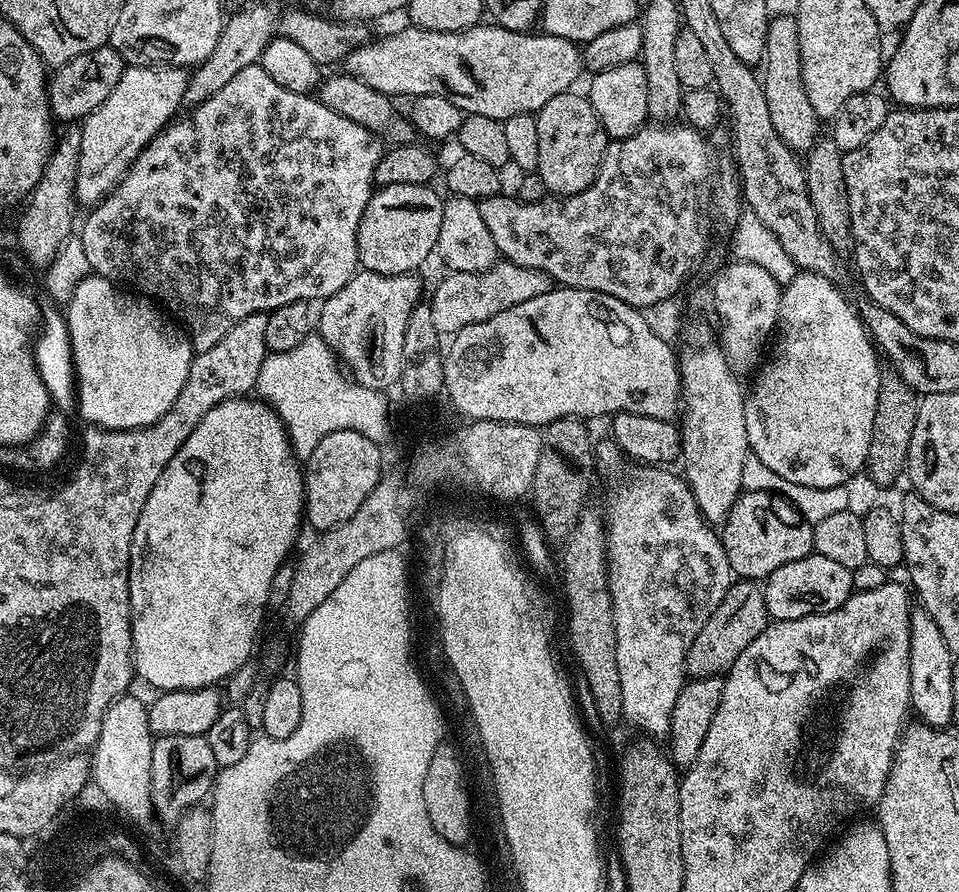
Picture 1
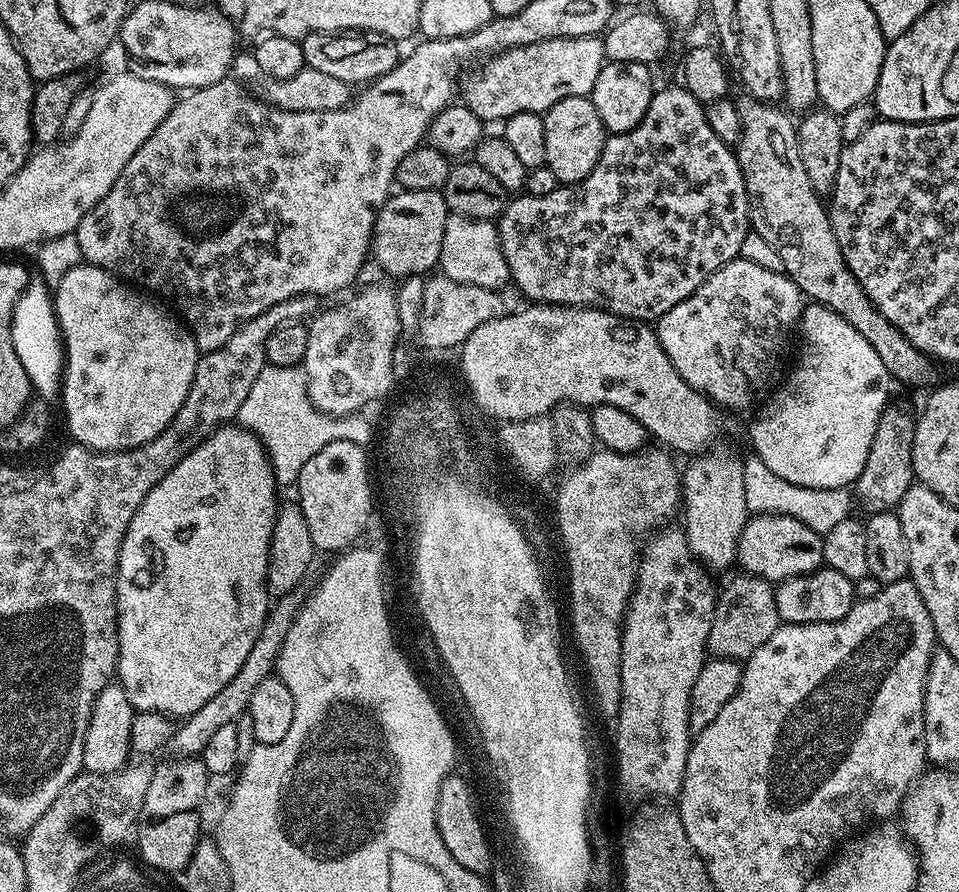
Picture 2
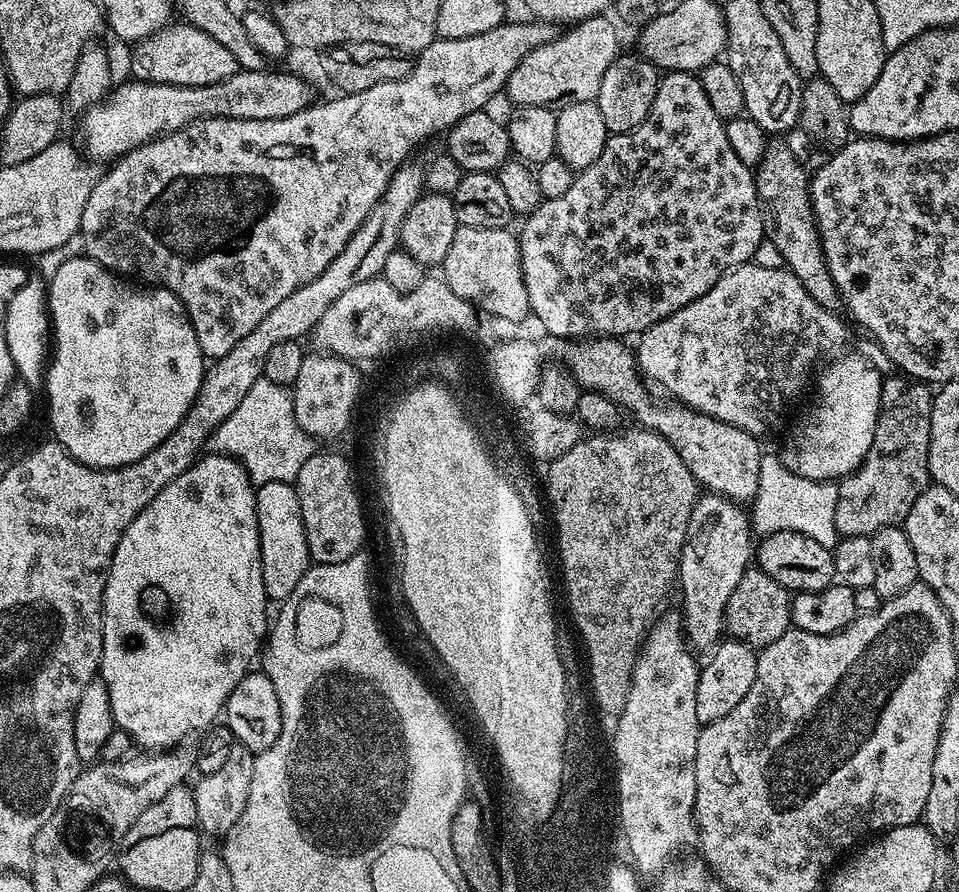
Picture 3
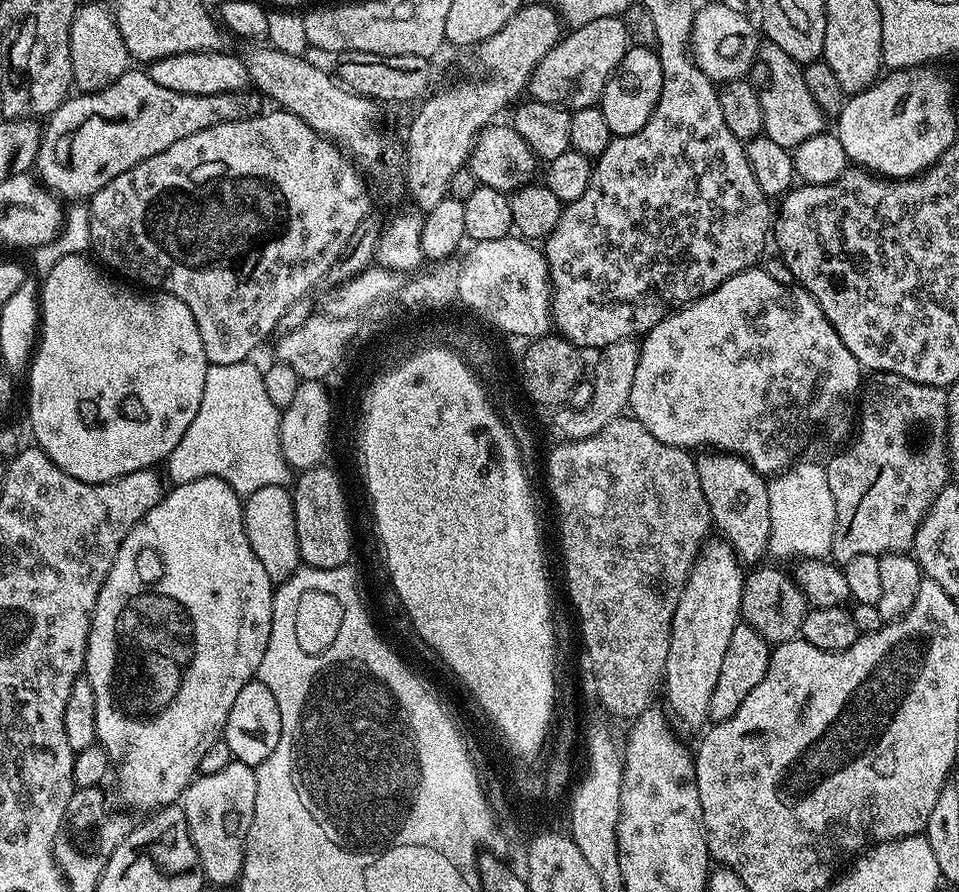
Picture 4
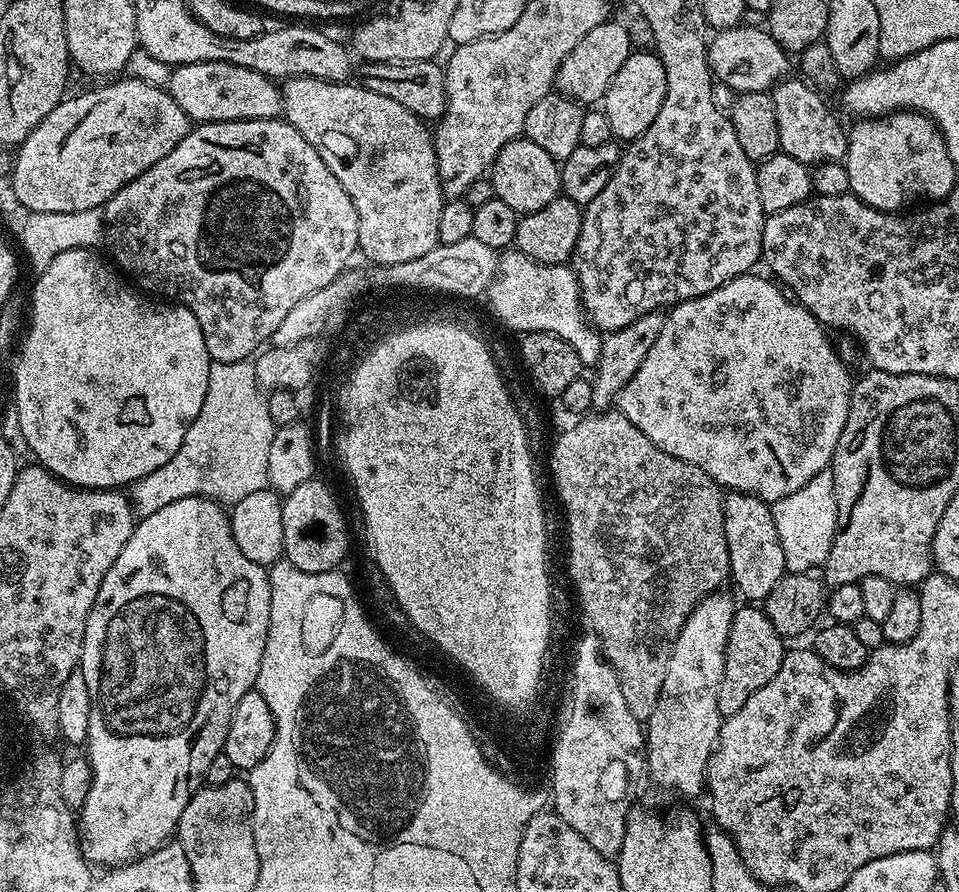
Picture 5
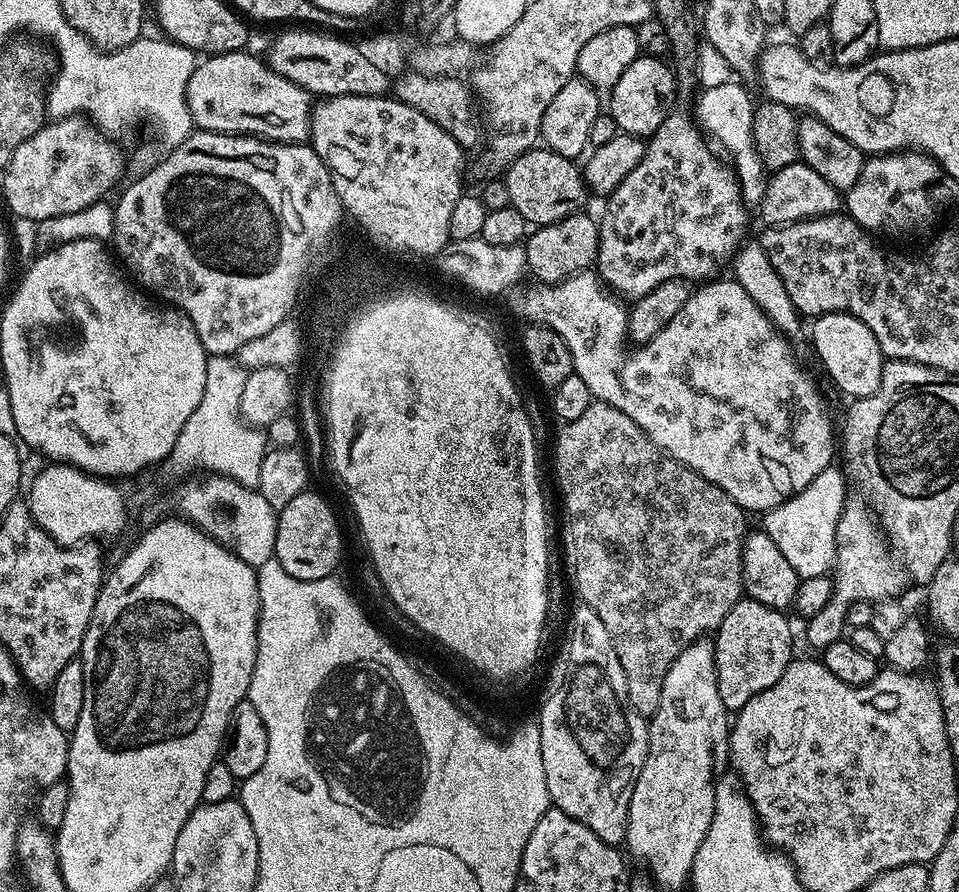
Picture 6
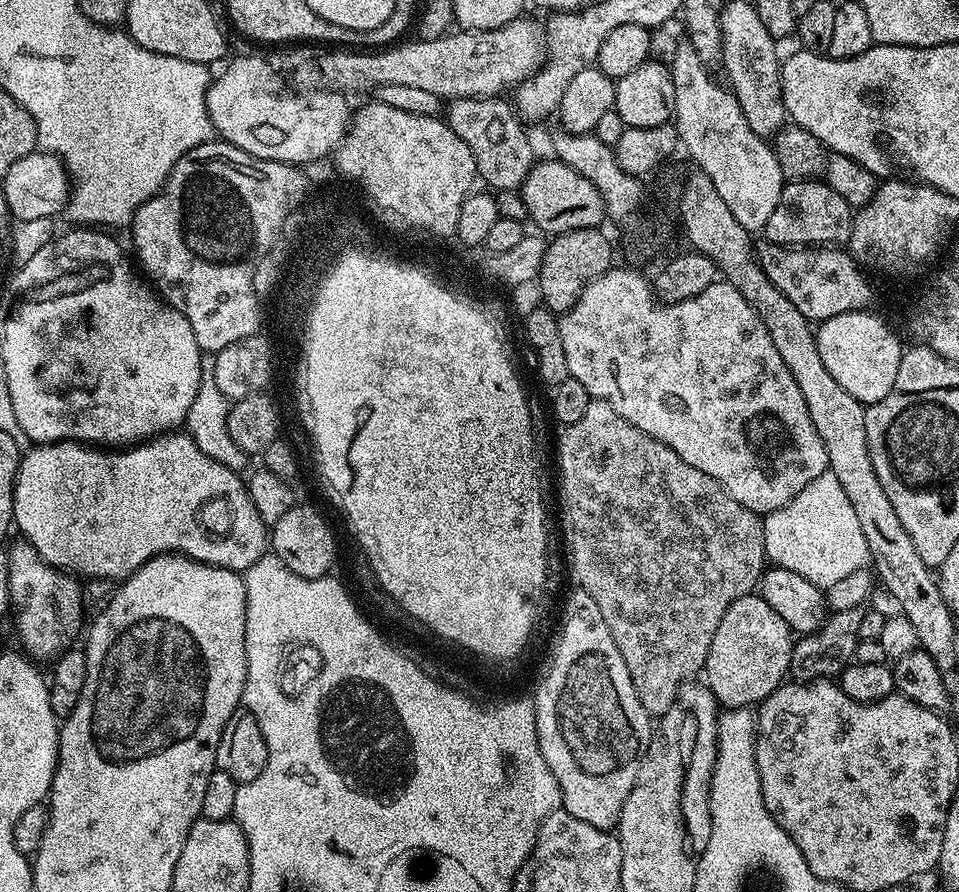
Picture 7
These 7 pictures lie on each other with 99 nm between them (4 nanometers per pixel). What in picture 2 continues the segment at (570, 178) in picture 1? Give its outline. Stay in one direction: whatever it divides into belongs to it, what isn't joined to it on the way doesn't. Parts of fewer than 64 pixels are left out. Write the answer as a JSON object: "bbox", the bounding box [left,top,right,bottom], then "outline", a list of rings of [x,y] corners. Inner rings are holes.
{"bbox":[543,96,606,185],"outline":[[[586,96],[562,98],[543,113],[546,126],[546,162],[544,167],[554,170],[554,178],[561,185],[582,182],[594,170],[604,149],[606,129],[598,118],[595,99]]]}

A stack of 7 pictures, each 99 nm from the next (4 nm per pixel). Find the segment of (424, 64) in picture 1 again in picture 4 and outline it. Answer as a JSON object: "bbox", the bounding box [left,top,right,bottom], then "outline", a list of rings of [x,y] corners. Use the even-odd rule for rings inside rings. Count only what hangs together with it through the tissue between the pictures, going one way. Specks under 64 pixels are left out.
{"bbox":[527,17,630,110],"outline":[[[621,17],[586,22],[586,26],[571,29],[556,43],[554,50],[538,62],[528,83],[527,95],[538,102],[559,104],[569,110],[599,105],[606,82],[612,77],[612,71],[620,67],[622,58],[629,50],[630,41]]]}

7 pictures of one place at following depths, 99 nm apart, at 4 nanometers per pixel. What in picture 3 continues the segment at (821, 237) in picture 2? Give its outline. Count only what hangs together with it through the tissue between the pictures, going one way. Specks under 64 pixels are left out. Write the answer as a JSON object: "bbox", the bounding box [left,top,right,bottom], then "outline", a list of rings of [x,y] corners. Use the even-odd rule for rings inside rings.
{"bbox":[754,143,841,309],"outline":[[[773,143],[764,151],[762,162],[754,170],[758,198],[766,213],[766,239],[778,246],[784,267],[793,272],[802,282],[806,294],[814,298],[826,309],[841,307],[840,292],[830,278],[824,251],[820,245],[820,235],[816,229],[816,219],[812,213],[812,189],[810,172],[796,161],[796,156],[784,144]]]}

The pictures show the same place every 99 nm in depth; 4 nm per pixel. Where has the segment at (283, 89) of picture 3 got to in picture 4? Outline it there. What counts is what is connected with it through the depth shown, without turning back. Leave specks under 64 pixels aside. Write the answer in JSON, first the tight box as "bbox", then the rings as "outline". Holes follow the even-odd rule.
{"bbox":[34,70,262,202],"outline":[[[129,70],[102,90],[69,95],[63,106],[47,117],[34,172],[57,197],[84,202],[102,190],[106,182],[114,182],[118,174],[146,162],[146,158],[154,158],[154,154],[162,154],[166,146],[174,146],[174,142],[182,142],[182,138],[190,138],[198,130],[261,115],[260,103],[262,97],[255,90],[182,94],[158,86],[147,71]]]}

